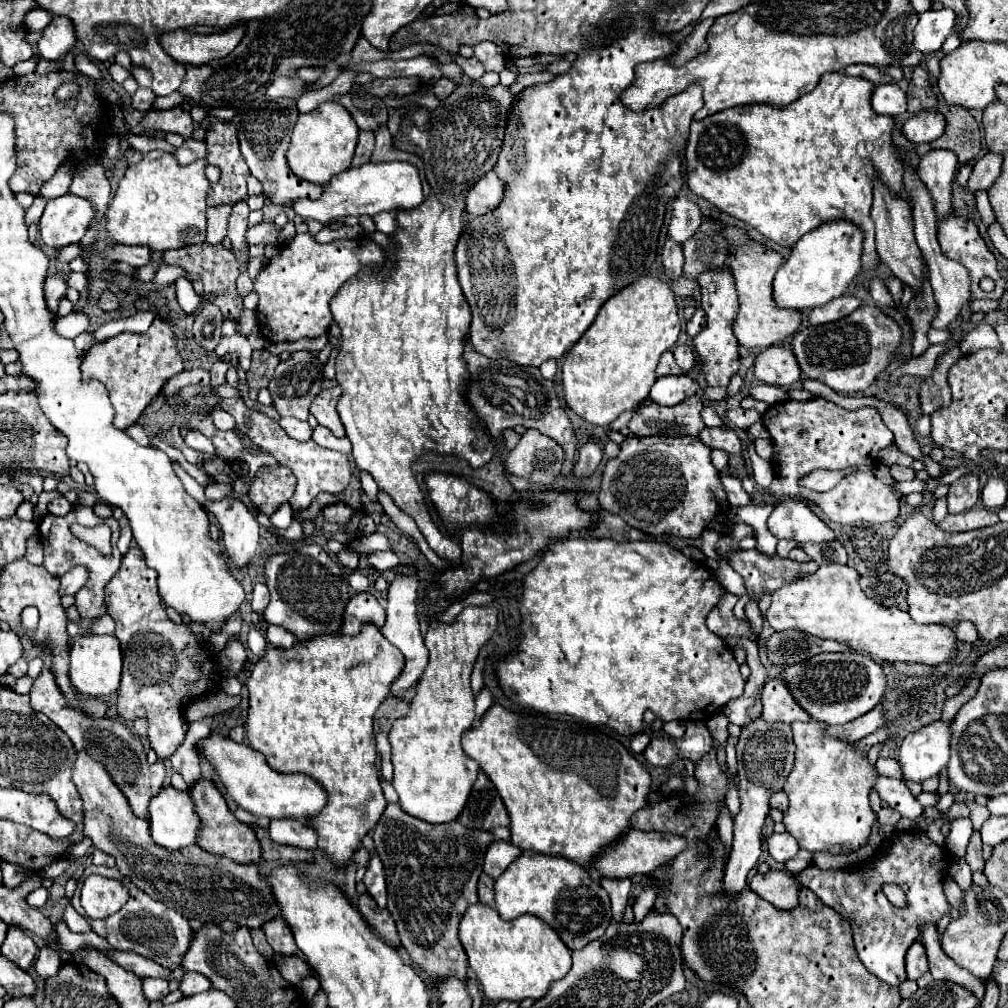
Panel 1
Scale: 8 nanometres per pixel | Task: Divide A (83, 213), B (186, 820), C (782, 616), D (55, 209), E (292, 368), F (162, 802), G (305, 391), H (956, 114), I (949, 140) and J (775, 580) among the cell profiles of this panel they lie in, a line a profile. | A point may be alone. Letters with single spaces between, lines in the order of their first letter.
A D
B F
C
E G
H I
J

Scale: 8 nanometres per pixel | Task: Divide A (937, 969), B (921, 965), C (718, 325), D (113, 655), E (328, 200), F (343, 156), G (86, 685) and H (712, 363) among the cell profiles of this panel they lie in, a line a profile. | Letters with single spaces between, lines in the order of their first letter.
A
B
C H
D G
E
F

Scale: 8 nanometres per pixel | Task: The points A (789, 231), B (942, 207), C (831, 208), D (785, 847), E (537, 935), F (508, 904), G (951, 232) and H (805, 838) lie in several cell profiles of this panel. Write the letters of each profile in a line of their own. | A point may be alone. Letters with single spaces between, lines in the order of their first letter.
A C
B
D
E
F
G
H

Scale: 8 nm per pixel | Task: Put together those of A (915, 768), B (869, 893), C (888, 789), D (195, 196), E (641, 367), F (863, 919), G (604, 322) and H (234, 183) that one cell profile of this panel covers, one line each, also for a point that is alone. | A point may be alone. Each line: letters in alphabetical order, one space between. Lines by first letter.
A
B F
C
D
E G
H

